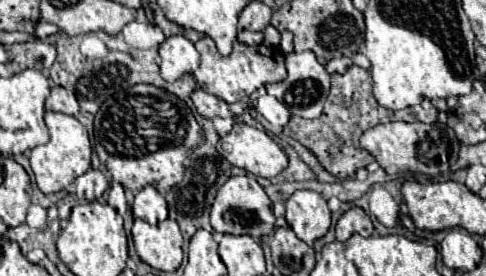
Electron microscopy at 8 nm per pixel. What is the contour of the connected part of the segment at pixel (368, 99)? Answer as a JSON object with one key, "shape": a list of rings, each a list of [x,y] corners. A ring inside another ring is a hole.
{"shape":[[[351,65],[345,73],[333,73],[331,75],[331,93],[327,97],[323,115],[319,119],[303,119],[299,115],[293,115],[291,121],[285,125],[283,133],[287,137],[293,137],[295,141],[303,143],[309,151],[317,155],[321,165],[335,177],[347,179],[353,177],[359,167],[367,167],[373,157],[365,149],[359,147],[359,135],[379,123],[389,121],[419,121],[417,109],[401,109],[401,111],[389,111],[381,107],[373,93],[371,93],[371,75],[367,69],[361,69],[357,65]]]}

